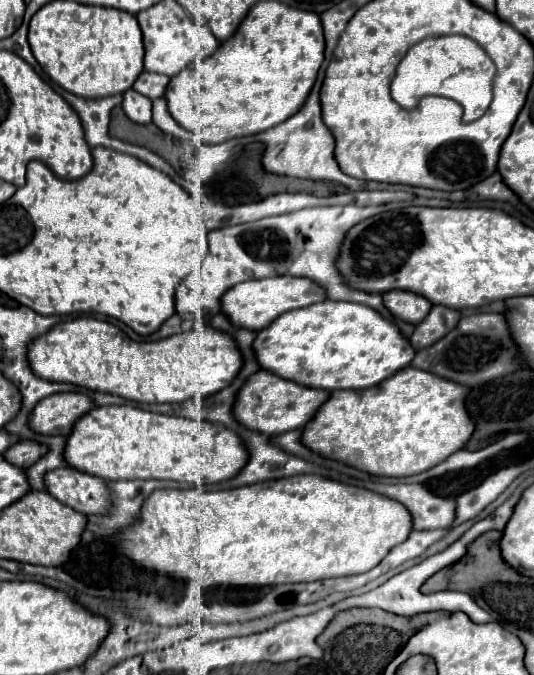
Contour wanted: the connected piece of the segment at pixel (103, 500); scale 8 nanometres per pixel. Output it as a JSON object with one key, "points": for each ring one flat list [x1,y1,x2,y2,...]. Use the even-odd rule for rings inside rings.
{"points":[[60,467,44,475,44,485,54,499,84,515,102,515,110,509,110,491,104,479]]}

